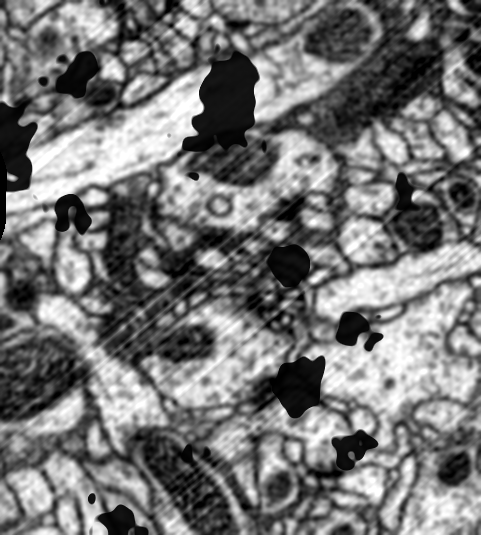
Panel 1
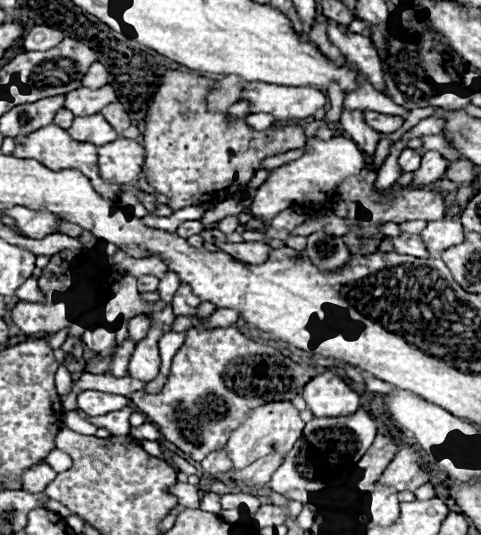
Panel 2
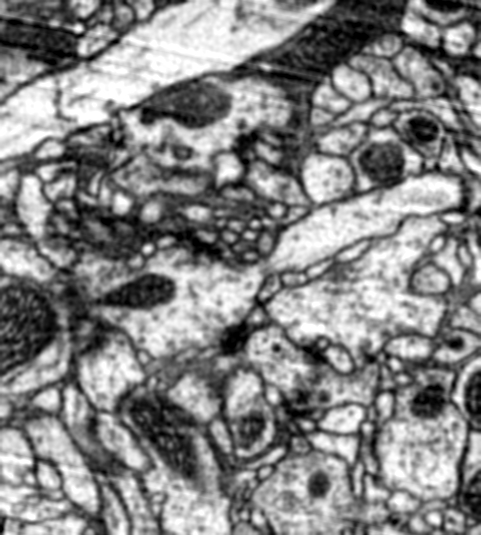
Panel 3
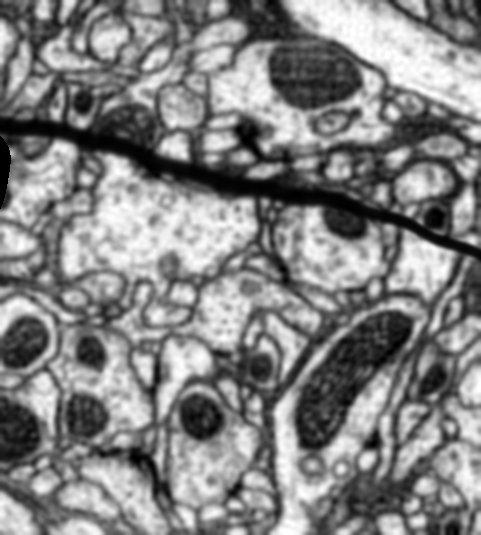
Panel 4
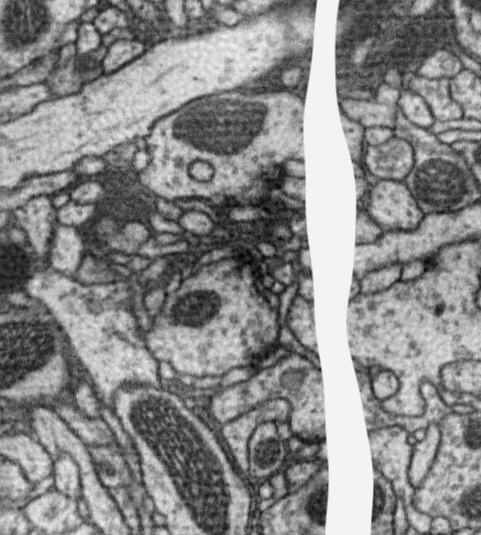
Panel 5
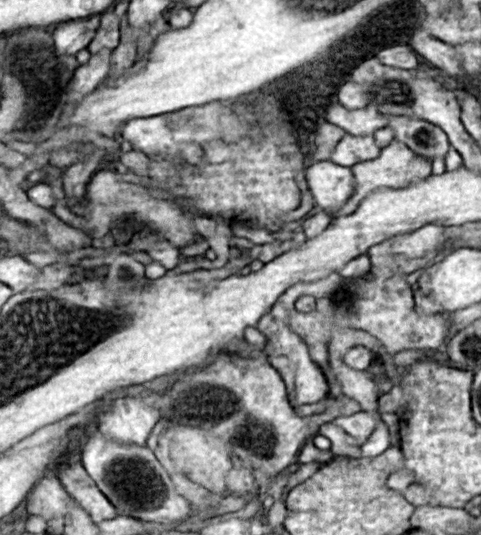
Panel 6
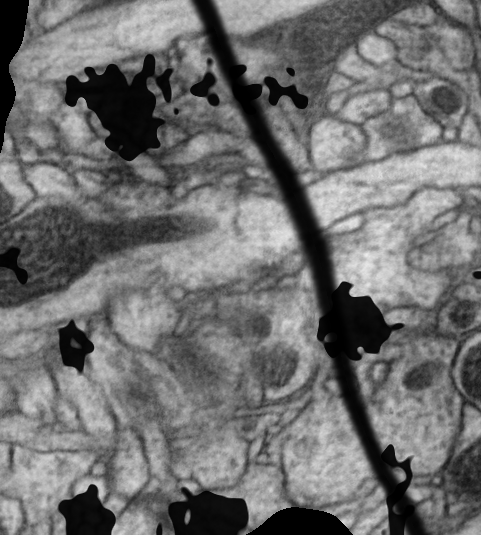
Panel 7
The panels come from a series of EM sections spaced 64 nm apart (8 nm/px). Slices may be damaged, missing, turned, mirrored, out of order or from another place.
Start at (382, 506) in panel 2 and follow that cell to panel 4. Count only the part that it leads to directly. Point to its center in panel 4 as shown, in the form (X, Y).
(472, 388)

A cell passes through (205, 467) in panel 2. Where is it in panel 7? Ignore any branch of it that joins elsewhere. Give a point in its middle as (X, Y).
(251, 390)

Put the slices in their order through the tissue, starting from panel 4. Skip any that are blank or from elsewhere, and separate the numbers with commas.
4, 5, 1, 3, 7, 6, 2

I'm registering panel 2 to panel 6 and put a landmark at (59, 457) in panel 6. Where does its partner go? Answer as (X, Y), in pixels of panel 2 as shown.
(399, 423)

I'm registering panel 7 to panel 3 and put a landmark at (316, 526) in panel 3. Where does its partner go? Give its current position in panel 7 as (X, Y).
(334, 475)

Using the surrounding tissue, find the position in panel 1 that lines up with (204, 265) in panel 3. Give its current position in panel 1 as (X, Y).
(235, 320)

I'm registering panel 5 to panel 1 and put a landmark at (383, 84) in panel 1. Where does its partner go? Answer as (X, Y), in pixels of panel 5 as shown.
(402, 46)

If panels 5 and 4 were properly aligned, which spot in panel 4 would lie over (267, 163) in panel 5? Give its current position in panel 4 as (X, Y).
(261, 113)

